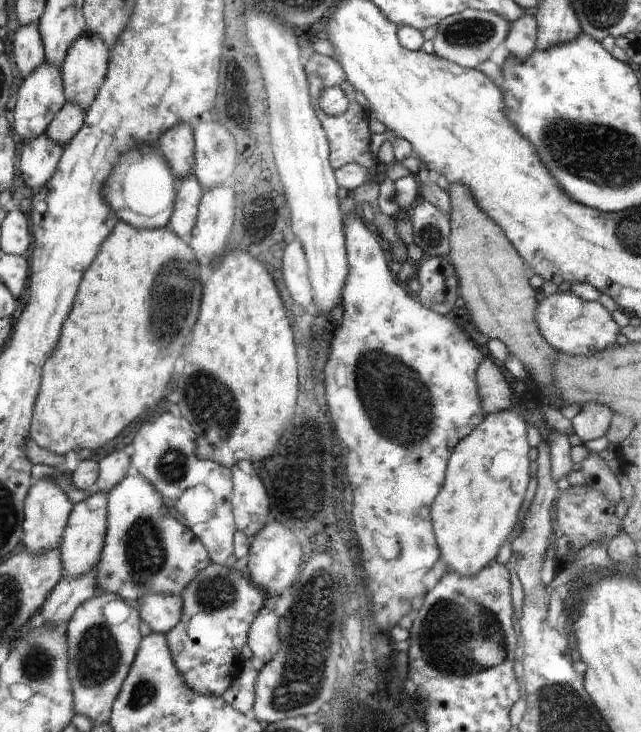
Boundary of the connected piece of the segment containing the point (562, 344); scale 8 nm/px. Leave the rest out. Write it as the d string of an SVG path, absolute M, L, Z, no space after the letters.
M558 290L546 296L536 308L536 324L552 348L570 356L592 356L596 352L606 352L608 348L618 345L617 338L621 334L620 326L599 301L584 300L572 291Z

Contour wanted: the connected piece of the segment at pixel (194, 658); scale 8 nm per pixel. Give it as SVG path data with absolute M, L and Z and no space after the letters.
M211 563L196 575L182 597L183 618L166 634L168 650L190 690L202 696L222 697L242 668L240 652L246 646L248 630L254 616L264 606L266 596L237 566L228 568Z

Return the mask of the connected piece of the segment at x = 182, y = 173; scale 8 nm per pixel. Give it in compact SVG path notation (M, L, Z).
M188 124L174 126L168 132L164 132L158 144L172 174L181 181L186 180L195 168L194 128Z

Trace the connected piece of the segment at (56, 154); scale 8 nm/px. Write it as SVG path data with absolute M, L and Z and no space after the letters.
M46 133L32 138L21 152L19 176L23 184L35 194L54 176L62 156L62 146L52 142Z

